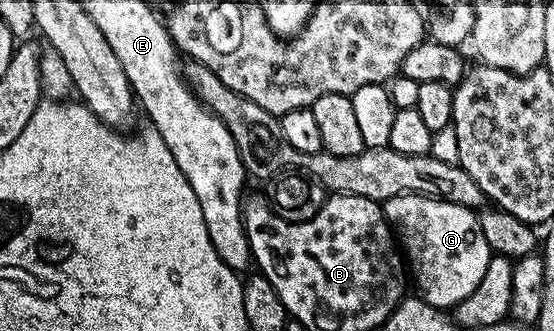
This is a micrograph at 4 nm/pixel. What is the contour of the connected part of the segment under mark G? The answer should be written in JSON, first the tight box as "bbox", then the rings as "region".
{"bbox":[383,193,494,309],"region":[[[403,193],[383,202],[388,224],[398,234],[406,254],[410,273],[416,276],[419,296],[437,309],[454,307],[470,291],[482,283],[488,260],[494,252],[486,243],[477,214],[471,209],[442,201],[439,197],[423,197],[421,193]]]}

